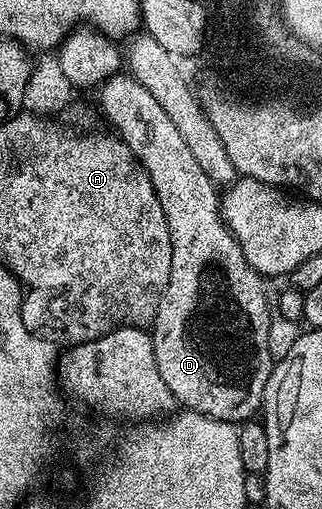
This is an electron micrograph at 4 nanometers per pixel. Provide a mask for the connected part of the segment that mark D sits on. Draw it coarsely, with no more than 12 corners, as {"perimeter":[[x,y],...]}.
{"perimeter":[[129,74],[101,112],[172,238],[151,321],[182,409],[262,411],[271,300],[218,185]]}

